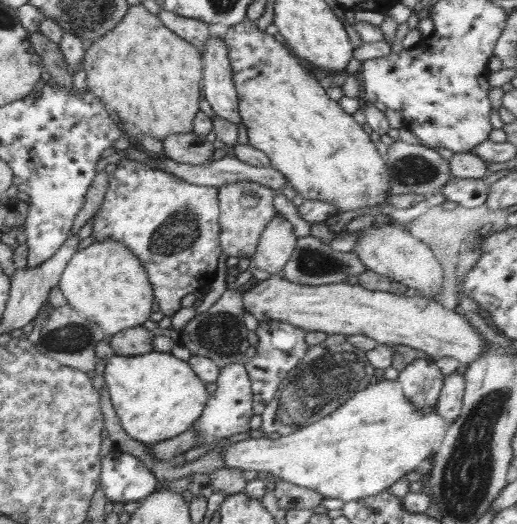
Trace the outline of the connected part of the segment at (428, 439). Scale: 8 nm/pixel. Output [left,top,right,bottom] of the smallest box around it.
[224,380,449,502]

